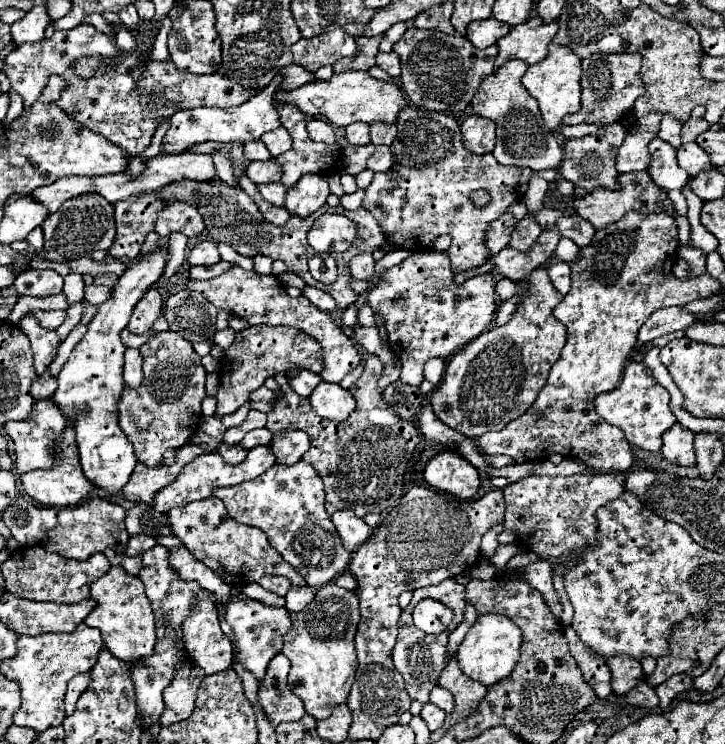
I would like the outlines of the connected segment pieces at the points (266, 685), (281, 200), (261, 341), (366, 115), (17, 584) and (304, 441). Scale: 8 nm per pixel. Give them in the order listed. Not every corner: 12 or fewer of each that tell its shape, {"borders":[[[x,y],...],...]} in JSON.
{"borders":[[[269,662],[259,702],[273,726],[305,714],[287,686],[291,662]],[[277,184],[259,186],[263,198],[283,206],[287,188]],[[249,326],[225,350],[217,416],[235,412],[269,376],[321,372],[301,330]],[[333,74],[279,102],[335,126],[393,124],[409,106],[395,82]],[[41,546],[1,564],[19,598],[73,604],[111,568],[105,554],[67,560]],[[275,432],[269,444],[279,464],[295,464],[309,448],[305,432]]]}

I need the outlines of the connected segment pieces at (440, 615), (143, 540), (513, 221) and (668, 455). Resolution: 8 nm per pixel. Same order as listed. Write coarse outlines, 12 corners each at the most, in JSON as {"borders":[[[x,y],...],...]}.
{"borders":[[[435,600],[413,608],[415,626],[427,634],[443,632],[453,610]],[[131,536],[125,554],[139,556],[153,548],[151,536]],[[505,212],[487,230],[491,254],[509,244],[517,218]],[[681,424],[663,434],[663,458],[695,466],[695,434]]]}

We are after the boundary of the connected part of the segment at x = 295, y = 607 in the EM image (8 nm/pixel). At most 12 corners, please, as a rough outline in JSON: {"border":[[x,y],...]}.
{"border":[[291,586],[285,600],[289,612],[301,612],[313,600],[311,586]]}

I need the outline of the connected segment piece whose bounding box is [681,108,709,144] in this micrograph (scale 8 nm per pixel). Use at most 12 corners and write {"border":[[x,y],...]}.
{"border":[[695,108],[683,124],[681,142],[693,142],[709,130],[705,110]]}

